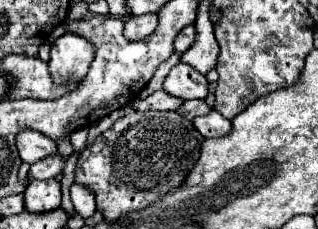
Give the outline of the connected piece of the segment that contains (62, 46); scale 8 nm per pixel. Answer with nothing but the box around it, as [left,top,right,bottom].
[51,32,95,82]

